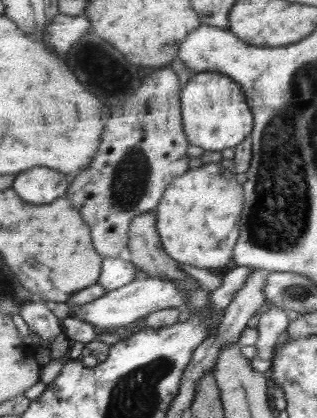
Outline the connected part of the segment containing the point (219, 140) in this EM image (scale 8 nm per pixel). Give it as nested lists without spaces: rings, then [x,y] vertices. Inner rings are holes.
[[[196,73],[183,88],[183,127],[186,127],[191,145],[197,145],[204,150],[222,151],[245,141],[253,127],[252,111],[242,84],[222,73]]]

